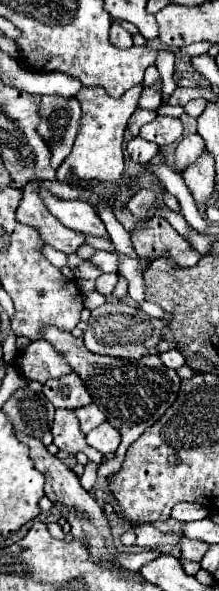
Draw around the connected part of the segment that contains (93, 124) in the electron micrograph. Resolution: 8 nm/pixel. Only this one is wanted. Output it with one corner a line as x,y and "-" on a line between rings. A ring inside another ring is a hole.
136,85
130,91
126,91
122,97
112,97
106,93
106,89
102,87
82,87
76,93
76,99
82,105
82,119
80,119
80,129
76,135
76,141
72,145
70,155
64,159
64,163
60,165
58,173
58,181
90,181
90,179
98,179
98,181
118,181
124,173
124,153
122,153
122,141
124,141
124,131
126,131
126,123
130,119
130,115
138,109
138,101
140,101
140,93
142,93
144,85

